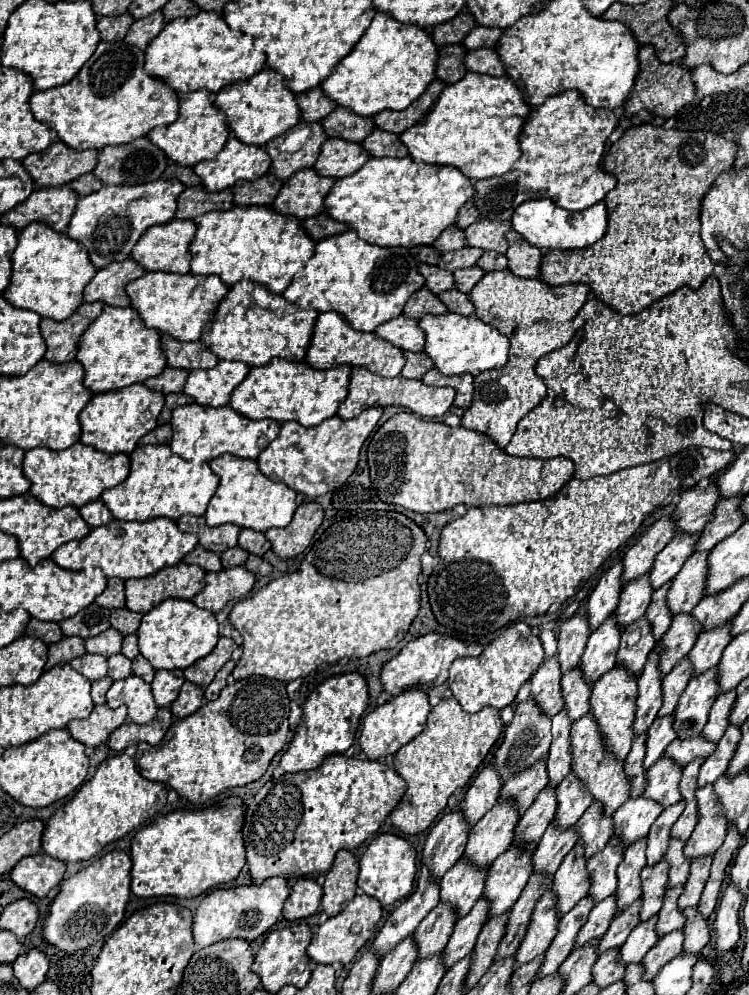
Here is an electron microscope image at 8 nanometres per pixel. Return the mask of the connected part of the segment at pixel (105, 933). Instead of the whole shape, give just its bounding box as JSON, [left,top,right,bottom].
[44,850,130,952]

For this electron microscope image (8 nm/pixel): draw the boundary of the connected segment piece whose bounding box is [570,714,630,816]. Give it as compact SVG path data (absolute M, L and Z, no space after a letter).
M588 714L572 724L572 730L570 730L570 756L572 756L570 768L576 774L576 778L580 780L580 784L592 794L594 802L602 804L602 812L606 816L612 816L628 800L630 782L628 782L628 778L622 770L622 762L618 762L614 756L610 756L604 750L604 742L602 742L602 736L596 728L596 722Z

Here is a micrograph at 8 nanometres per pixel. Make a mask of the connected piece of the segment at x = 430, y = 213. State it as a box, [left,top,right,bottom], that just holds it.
[326,158,474,246]

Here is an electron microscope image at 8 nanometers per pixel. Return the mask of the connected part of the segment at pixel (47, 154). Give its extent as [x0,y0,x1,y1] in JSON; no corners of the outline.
[22,140,98,188]

